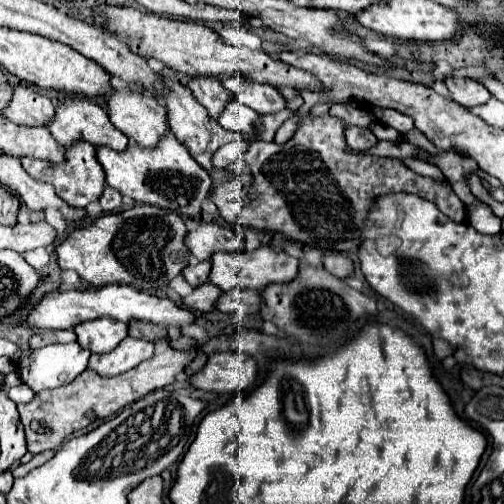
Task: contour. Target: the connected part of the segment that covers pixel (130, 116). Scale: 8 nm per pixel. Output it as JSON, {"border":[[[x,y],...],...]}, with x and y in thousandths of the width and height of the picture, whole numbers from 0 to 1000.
{"border":[[[252,173],[224,177],[212,188],[212,228],[244,268],[284,292],[308,292],[319,268],[335,264],[327,212],[308,192],[268,185]]]}

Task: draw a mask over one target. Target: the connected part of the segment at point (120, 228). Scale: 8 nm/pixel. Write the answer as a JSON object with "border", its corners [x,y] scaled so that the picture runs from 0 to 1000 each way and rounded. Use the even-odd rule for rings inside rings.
{"border":[[[268,407],[236,423],[200,427],[185,442],[141,458],[137,470],[109,490],[113,526],[153,538],[157,550],[185,569],[248,562],[280,577],[304,577],[359,546],[375,522],[375,494],[363,482],[367,462],[371,450],[355,427],[304,407]]]}

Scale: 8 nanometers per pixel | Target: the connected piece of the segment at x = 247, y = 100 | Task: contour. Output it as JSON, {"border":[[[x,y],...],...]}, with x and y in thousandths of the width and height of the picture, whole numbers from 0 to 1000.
{"border":[[[458,149],[446,161],[438,157],[438,165],[490,212],[498,212],[510,224],[546,224],[558,220],[565,212],[565,196],[558,192],[558,185],[530,169],[530,165],[502,165],[490,153],[478,149]]]}

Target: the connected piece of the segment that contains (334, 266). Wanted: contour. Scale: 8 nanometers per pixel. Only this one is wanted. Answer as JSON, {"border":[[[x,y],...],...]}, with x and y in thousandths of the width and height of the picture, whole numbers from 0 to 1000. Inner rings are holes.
{"border":[[[653,502],[641,510],[641,530],[665,550],[692,550],[700,542],[700,518],[677,502]]]}

